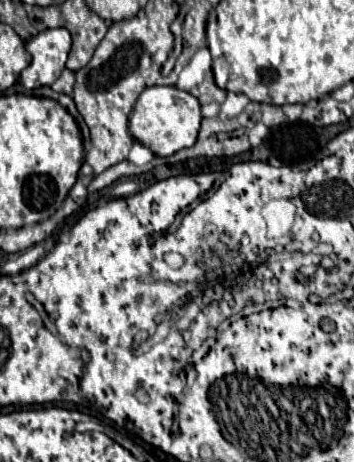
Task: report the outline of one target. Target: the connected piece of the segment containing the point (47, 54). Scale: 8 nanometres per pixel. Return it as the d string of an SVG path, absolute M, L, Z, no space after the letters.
M62 27L46 29L26 41L26 51L32 55L30 65L20 73L20 83L26 89L38 89L52 85L66 63L72 39L70 33Z

